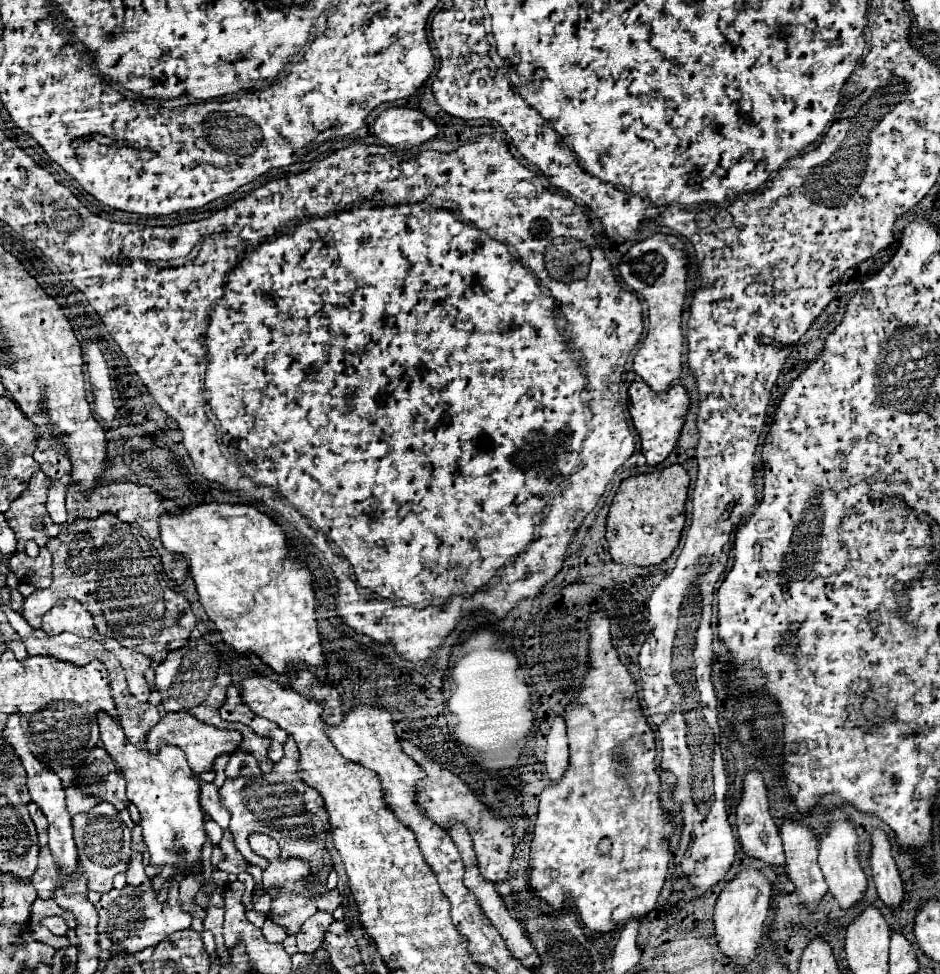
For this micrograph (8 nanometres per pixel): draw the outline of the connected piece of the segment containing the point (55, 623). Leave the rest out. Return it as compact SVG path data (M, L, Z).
M59 600L59 604L55 604L55 608L51 608L45 616L43 616L43 632L47 632L49 636L61 634L61 632L73 632L77 636L85 636L85 638L93 638L97 642L105 642L105 636L101 636L93 624L91 614L83 608L83 604L79 604L77 600Z

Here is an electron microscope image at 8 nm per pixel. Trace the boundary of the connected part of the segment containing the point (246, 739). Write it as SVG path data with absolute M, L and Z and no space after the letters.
M251 732L251 734L245 734L245 736L243 736L241 750L249 752L249 754L253 754L257 760L261 760L261 758L268 755L267 748L269 747L269 744L271 744L271 738L263 738L257 736L255 732Z

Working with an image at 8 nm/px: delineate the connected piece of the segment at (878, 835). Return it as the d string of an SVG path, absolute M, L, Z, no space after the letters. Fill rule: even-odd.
M873 832L871 868L881 902L889 908L897 908L903 902L903 884L895 868L895 860L891 856L889 840L883 832Z

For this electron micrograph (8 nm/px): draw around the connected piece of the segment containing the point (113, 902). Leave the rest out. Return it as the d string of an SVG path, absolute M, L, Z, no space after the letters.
M173 880L167 902L159 902L155 898L155 890L139 890L135 886L125 886L123 890L112 889L101 894L101 900L95 904L95 910L99 914L99 926L97 932L109 934L111 942L117 944L127 954L141 952L147 946L157 946L165 938L169 938L177 930L187 930L191 926L191 916L181 908L181 902L177 900L179 886Z

